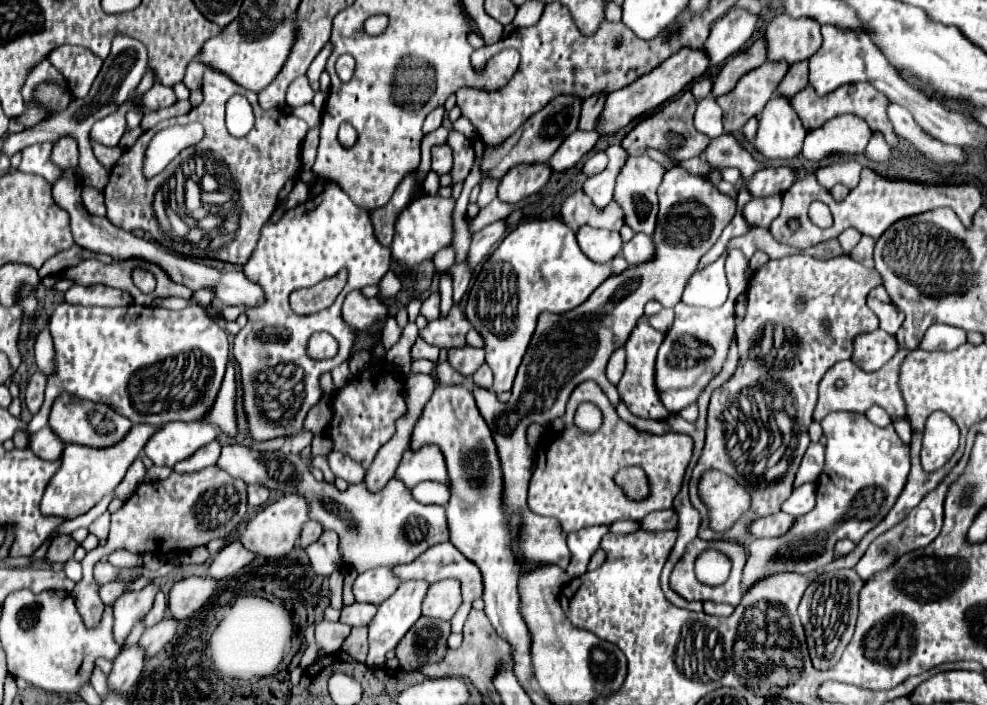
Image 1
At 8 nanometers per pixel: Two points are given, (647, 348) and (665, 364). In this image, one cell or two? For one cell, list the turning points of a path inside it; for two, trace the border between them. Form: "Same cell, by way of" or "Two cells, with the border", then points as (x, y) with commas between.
Two cells, with the border (665, 334), (666, 337), (660, 346), (660, 350), (658, 350), (656, 358), (655, 376), (656, 389), (660, 400), (671, 415)

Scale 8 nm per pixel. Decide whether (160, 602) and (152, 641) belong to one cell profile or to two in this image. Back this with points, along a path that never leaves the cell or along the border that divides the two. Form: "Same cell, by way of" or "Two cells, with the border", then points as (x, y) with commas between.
Two cells, with the border (146, 626), (155, 626), (158, 622), (160, 622), (160, 620), (162, 620), (162, 618), (165, 617)

